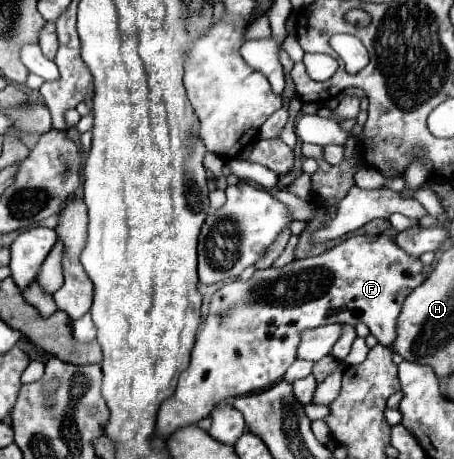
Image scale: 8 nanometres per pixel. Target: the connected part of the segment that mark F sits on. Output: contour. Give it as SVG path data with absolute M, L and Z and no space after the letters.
M360 234L344 240L342 244L316 258L294 260L284 268L256 270L254 276L246 282L234 280L224 284L214 292L206 324L196 334L196 346L192 350L190 366L180 374L176 392L166 402L162 402L158 410L154 436L164 438L182 426L200 422L202 418L210 416L216 404L224 400L254 394L274 386L278 380L282 380L284 372L296 360L296 346L300 340L298 334L306 328L318 328L336 322L356 326L358 322L364 322L382 346L390 346L396 338L396 318L400 314L402 302L426 278L428 274L422 260L408 256L396 244L396 240L384 234Z

